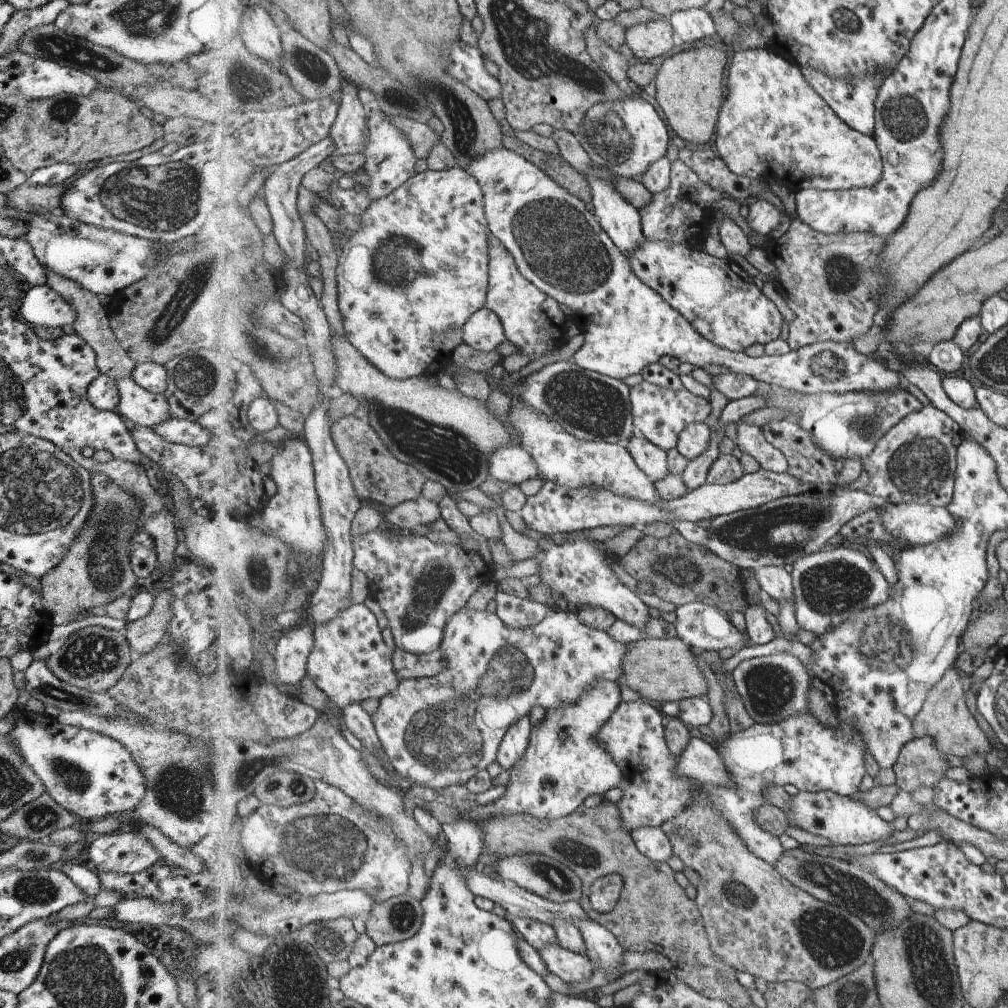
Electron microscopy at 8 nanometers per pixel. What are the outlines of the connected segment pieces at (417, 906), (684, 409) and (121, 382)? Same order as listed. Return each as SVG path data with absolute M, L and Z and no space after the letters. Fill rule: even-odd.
M405 892L375 904L365 924L367 934L377 947L382 947L413 938L423 919L421 901Z
M645 380L631 388L631 398L634 422L639 433L666 451L678 446L680 434L687 426L706 422L711 412L711 402L695 396L689 390L683 388L674 391Z
M130 375L117 379L115 384L118 390L115 411L128 424L152 428L170 416L162 393L152 393L141 388Z

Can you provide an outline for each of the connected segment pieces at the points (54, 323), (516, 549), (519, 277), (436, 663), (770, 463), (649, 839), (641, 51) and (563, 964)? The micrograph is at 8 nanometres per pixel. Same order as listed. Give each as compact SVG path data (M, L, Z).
M46 284L25 288L18 311L31 328L61 328L72 325L76 317L73 307Z
M492 507L489 509L495 510L495 512L499 514L499 520L501 520L502 526L500 540L506 547L508 553L515 560L514 562L535 557L535 555L541 551L537 541L516 532L510 527L510 524L507 522L501 508Z
M491 231L488 232L490 250L490 283L486 307L492 310L503 323L506 338L517 349L515 354L529 356L530 360L545 358L555 350L565 346L564 315L559 309L559 301L535 286L520 271L513 253Z
M397 648L392 659L394 673L400 681L434 677L447 666L447 657L441 649L432 653L413 654Z
M739 422L737 424L736 442L741 452L752 456L763 469L776 473L789 472L789 462L785 454L768 441L762 427L739 424Z
M647 827L631 832L638 849L650 859L665 863L674 854L670 836L662 828Z
M668 18L637 23L626 32L626 44L630 50L645 60L669 54L677 42L677 34Z
M560 943L538 951L550 972L567 983L589 980L596 968L588 954L573 952Z

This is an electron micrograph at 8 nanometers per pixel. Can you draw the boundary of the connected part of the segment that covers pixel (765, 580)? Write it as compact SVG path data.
M765 565L754 570L755 578L763 595L769 595L781 605L785 601L795 601L794 578L783 565Z

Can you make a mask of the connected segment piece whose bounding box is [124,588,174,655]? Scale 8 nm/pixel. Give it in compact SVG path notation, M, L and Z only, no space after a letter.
M167 588L159 590L153 596L151 610L137 620L127 621L124 626L124 637L131 648L132 655L146 653L157 643L161 643L173 617L172 592Z

